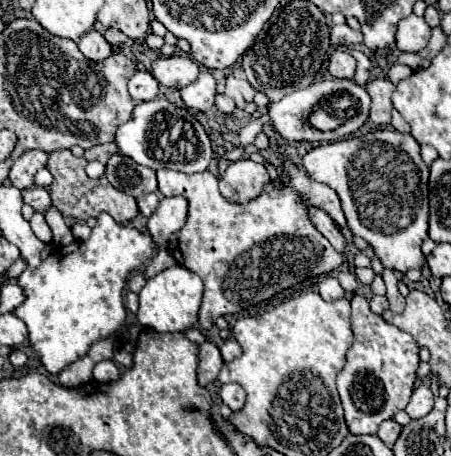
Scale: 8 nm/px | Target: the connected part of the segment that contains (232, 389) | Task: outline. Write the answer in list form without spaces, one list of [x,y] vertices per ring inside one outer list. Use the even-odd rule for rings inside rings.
[[[223,384],[219,390],[219,396],[221,396],[223,404],[227,404],[233,412],[241,410],[241,406],[245,404],[245,390],[237,384]]]

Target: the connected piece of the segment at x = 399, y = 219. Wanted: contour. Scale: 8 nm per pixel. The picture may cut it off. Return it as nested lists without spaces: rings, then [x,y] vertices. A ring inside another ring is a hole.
[[[383,128],[377,132],[369,132],[365,136],[355,136],[349,140],[325,144],[305,154],[303,166],[311,180],[323,182],[339,194],[349,230],[355,236],[367,240],[375,256],[381,260],[383,268],[395,272],[421,270],[425,262],[425,256],[421,254],[421,244],[427,238],[427,230],[429,230],[429,202],[427,202],[429,166],[421,160],[419,144],[411,134],[401,134],[393,128]]]

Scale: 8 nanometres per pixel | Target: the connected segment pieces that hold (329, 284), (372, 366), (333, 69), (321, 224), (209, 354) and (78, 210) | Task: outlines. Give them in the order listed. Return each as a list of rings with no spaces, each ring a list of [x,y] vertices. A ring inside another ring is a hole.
[[[329,274],[329,276],[325,276],[325,278],[319,282],[319,294],[321,294],[323,300],[333,302],[333,300],[337,300],[337,298],[343,298],[343,296],[345,296],[345,290],[341,288],[339,280],[337,280],[333,274]]]
[[[361,294],[351,298],[351,332],[353,344],[347,352],[347,364],[337,376],[345,422],[351,434],[377,434],[379,424],[405,410],[411,398],[419,368],[419,346],[411,334],[401,332],[371,312],[369,300]],[[379,382],[383,392],[379,392]]]
[[[335,50],[329,56],[327,70],[335,78],[353,78],[353,74],[355,74],[355,58],[351,54],[345,54],[341,50]]]
[[[307,206],[307,214],[309,214],[313,226],[331,242],[331,246],[333,246],[337,252],[343,252],[343,248],[345,248],[345,238],[341,236],[341,232],[337,230],[337,226],[335,226],[335,222],[329,218],[329,214],[323,212],[323,210],[317,208],[317,206]]]
[[[205,342],[199,346],[199,384],[207,386],[209,382],[215,382],[219,376],[219,370],[223,366],[223,358],[219,354],[219,348],[211,342]]]
[[[55,150],[49,154],[49,162],[47,162],[47,170],[53,174],[53,184],[49,186],[51,198],[53,198],[53,206],[65,216],[65,218],[73,218],[77,222],[83,222],[91,216],[99,216],[101,212],[107,212],[115,218],[115,222],[123,224],[133,220],[139,210],[137,210],[137,202],[123,194],[121,190],[113,188],[105,176],[101,176],[99,180],[91,180],[85,174],[85,166],[87,160],[85,158],[75,158],[69,150]]]

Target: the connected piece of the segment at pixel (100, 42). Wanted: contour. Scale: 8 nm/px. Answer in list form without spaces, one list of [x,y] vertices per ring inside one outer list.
[[[91,30],[91,32],[87,32],[87,34],[81,36],[79,50],[85,54],[85,58],[89,58],[93,62],[101,62],[101,60],[105,60],[105,58],[111,56],[109,42],[97,30]]]

